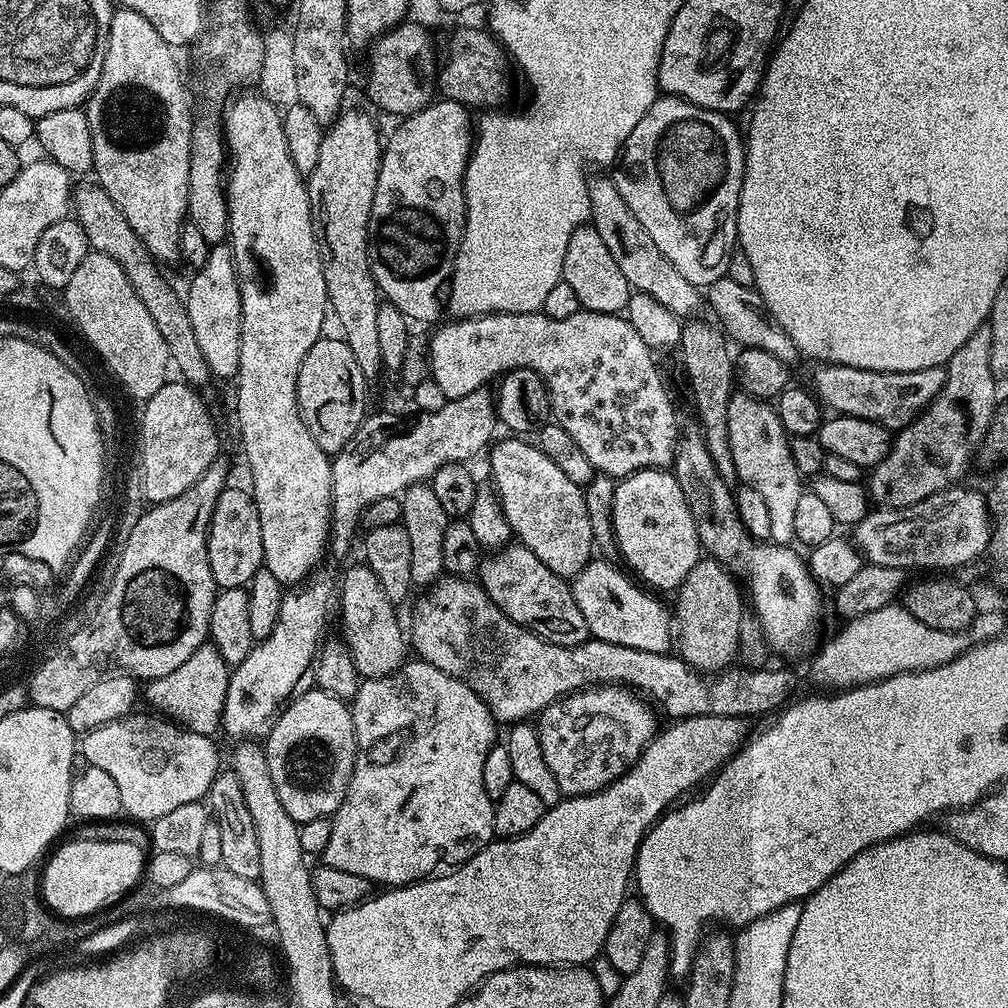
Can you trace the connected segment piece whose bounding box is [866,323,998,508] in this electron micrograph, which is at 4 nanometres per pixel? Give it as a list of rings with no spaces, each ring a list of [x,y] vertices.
[[[987,323],[978,326],[958,350],[948,359],[944,368],[944,385],[940,392],[932,399],[931,404],[920,413],[916,419],[899,429],[895,433],[892,446],[888,449],[886,458],[878,462],[866,476],[866,491],[877,505],[885,508],[904,508],[914,506],[939,491],[959,485],[968,468],[972,456],[977,455],[978,449],[983,441],[985,432],[988,431],[989,423],[998,407],[996,401],[996,384],[998,377],[990,370],[990,342],[992,341],[992,330]]]

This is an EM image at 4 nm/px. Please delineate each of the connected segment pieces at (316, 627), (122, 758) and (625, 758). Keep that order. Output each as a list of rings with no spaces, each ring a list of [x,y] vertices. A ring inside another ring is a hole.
[[[323,570],[285,591],[274,630],[270,630],[267,638],[253,646],[250,654],[246,654],[246,658],[231,669],[226,690],[223,734],[233,736],[236,742],[256,742],[267,738],[288,705],[308,691],[310,673],[326,636],[324,623],[328,620],[328,603],[331,600],[333,603],[334,576],[332,580],[331,574]]]
[[[129,714],[120,720],[106,722],[106,726],[98,726],[98,730],[83,733],[78,744],[79,751],[88,759],[85,761],[91,767],[106,770],[106,774],[114,778],[114,783],[118,786],[118,794],[122,796],[123,811],[133,821],[151,822],[162,818],[162,814],[170,814],[170,810],[178,806],[186,806],[186,802],[203,801],[217,772],[222,768],[216,740],[211,736],[188,732],[187,729],[174,724],[172,720],[161,718],[156,714],[136,715]]]
[[[618,684],[585,688],[546,705],[535,729],[540,735],[542,758],[546,758],[561,793],[565,797],[585,796],[627,772],[658,731],[655,715],[633,689]]]

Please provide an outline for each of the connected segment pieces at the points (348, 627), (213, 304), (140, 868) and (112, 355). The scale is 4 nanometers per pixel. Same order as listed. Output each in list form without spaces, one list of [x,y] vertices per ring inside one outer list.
[[[357,562],[353,568],[348,568],[344,572],[344,577],[338,580],[338,604],[340,600],[340,632],[344,644],[350,650],[350,658],[354,658],[356,672],[363,679],[382,678],[398,668],[406,660],[406,632],[400,629],[400,620],[396,617],[397,605],[382,590],[382,582],[378,582],[378,577],[374,575],[374,570],[370,570],[368,565]]]
[[[225,242],[211,245],[208,257],[201,268],[191,273],[192,281],[188,284],[186,303],[190,322],[194,325],[194,334],[198,338],[198,347],[202,349],[202,358],[206,358],[206,366],[211,370],[213,377],[235,377],[240,361],[240,335],[242,334],[242,302],[240,301],[240,283],[236,277],[236,263],[232,257],[232,245]]]
[[[73,838],[69,844],[63,844],[47,857],[49,860],[44,868],[44,876],[42,872],[42,900],[57,917],[79,918],[99,913],[99,908],[118,903],[145,875],[145,849],[130,842]]]
[[[89,250],[62,289],[62,300],[70,303],[84,333],[91,336],[100,352],[108,357],[108,363],[142,401],[158,394],[170,373],[166,342],[162,342],[162,333],[154,318],[150,318],[150,310],[146,310],[142,298],[134,294],[126,270],[122,270],[114,258]]]

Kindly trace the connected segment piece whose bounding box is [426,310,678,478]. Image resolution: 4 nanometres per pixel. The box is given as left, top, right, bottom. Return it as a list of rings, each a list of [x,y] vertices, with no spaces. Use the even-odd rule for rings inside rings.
[[[583,310],[570,314],[570,318],[550,318],[545,316],[543,311],[538,312],[491,312],[485,316],[466,316],[463,318],[449,319],[449,324],[441,323],[436,333],[432,336],[432,345],[426,348],[426,360],[430,365],[431,379],[442,386],[442,394],[446,394],[448,400],[457,400],[474,390],[485,387],[488,379],[499,378],[505,372],[513,372],[515,368],[529,368],[544,379],[544,384],[548,388],[548,400],[552,404],[550,413],[551,419],[574,438],[574,443],[581,448],[586,458],[590,458],[593,469],[597,473],[613,478],[623,478],[640,472],[644,468],[667,469],[671,465],[672,459],[676,457],[676,441],[678,439],[678,424],[676,428],[676,414],[672,410],[672,400],[668,397],[668,392],[664,389],[664,380],[660,377],[660,372],[656,369],[656,360],[653,349],[642,342],[642,337],[638,335],[638,330],[630,326],[630,322],[620,314],[611,316],[610,314],[598,314],[597,312],[585,312]]]

